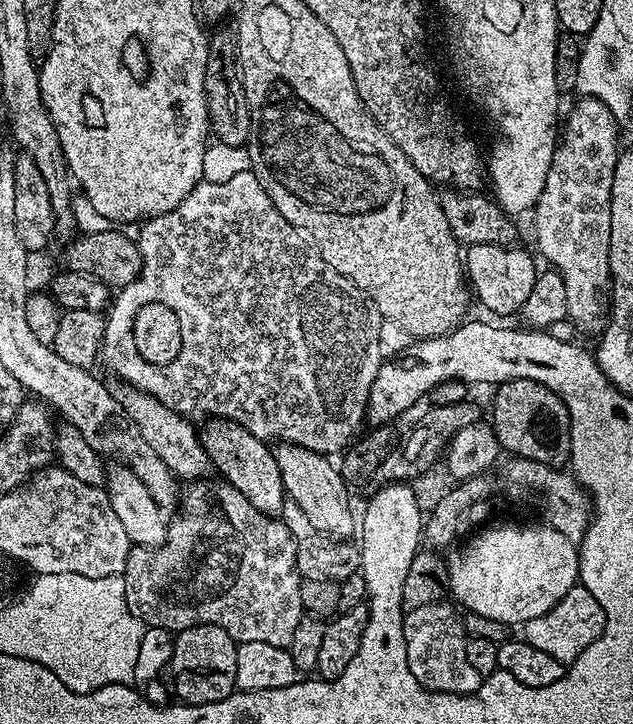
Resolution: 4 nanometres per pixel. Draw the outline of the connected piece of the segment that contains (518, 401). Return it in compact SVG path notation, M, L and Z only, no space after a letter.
M513 378L499 385L492 396L490 423L501 449L513 457L533 459L563 469L572 459L572 423L568 407L554 390L533 380Z

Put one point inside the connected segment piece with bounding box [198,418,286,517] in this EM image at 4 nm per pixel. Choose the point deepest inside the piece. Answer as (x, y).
(249, 464)

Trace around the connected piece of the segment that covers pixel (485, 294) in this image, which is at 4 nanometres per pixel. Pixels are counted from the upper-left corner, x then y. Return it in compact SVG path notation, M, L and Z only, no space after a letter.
M470 245L467 246L462 256L466 265L466 279L475 299L477 296L481 306L496 316L513 315L515 317L534 286L538 265L532 261L530 253L523 252L518 247Z

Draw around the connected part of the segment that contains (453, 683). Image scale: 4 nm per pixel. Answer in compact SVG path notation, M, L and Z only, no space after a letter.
M441 602L405 611L404 637L410 674L418 678L423 688L429 692L450 692L454 696L470 696L479 690L482 678L466 659L469 635L464 631L461 613L451 603Z

